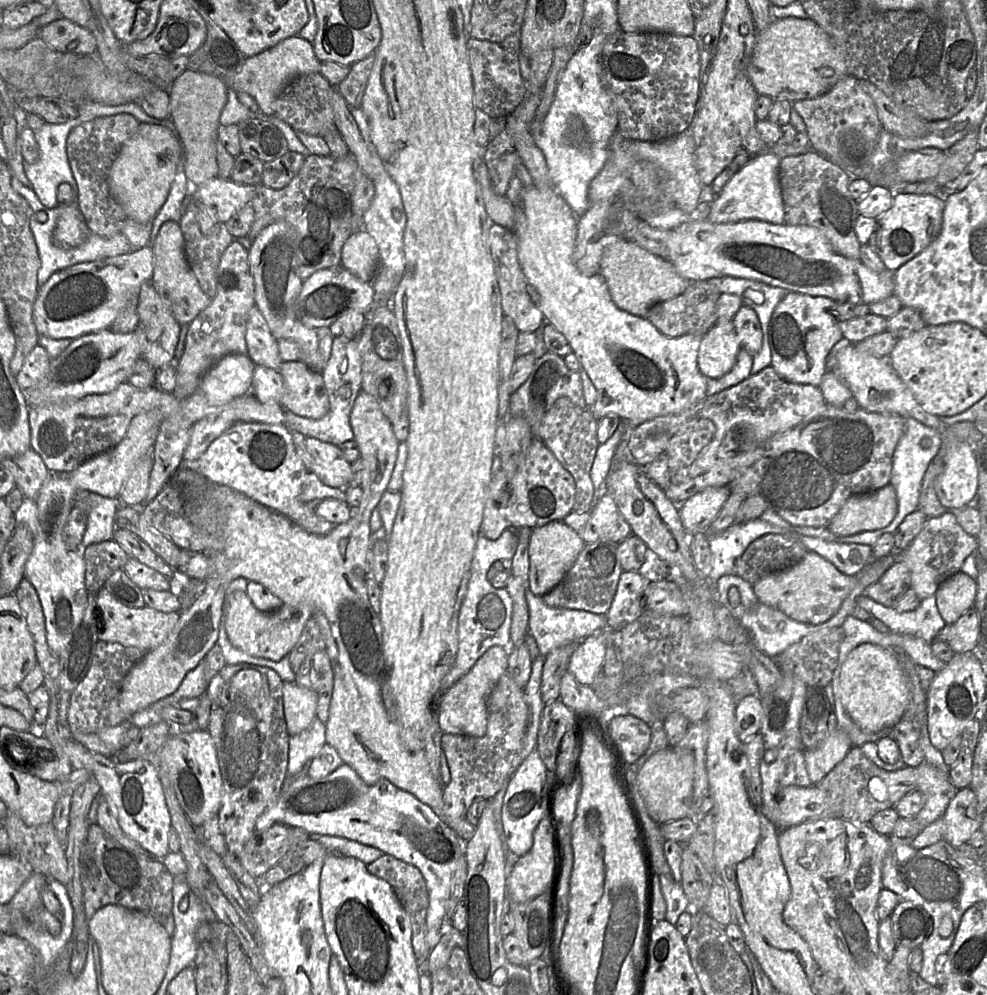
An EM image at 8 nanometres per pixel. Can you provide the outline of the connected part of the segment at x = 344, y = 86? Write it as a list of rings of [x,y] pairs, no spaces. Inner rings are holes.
[[[370,54],[352,64],[346,78],[336,87],[350,107],[361,107],[373,63],[374,54]]]

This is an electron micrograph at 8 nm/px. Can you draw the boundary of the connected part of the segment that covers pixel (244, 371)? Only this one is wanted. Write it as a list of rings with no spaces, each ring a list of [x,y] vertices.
[[[230,354],[219,360],[201,379],[198,391],[202,392],[211,405],[221,406],[233,399],[251,393],[254,362],[247,354]]]

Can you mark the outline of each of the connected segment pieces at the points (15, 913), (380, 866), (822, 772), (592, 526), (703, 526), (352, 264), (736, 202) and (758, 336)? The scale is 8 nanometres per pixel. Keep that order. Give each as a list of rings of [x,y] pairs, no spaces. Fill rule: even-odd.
[[[34,872],[9,901],[8,906],[12,915],[12,933],[19,938],[26,940],[33,947],[37,957],[36,973],[37,975],[40,975],[41,972],[50,969],[56,963],[72,935],[73,909],[67,889],[61,882],[55,879],[46,878],[42,873]],[[45,885],[50,887],[63,910],[61,931],[56,936],[51,935],[46,928],[37,921],[37,911],[44,906],[41,899],[41,890]]]
[[[385,853],[374,862],[368,864],[367,870],[370,874],[387,881],[391,885],[401,905],[409,915],[412,928],[412,947],[417,966],[420,967],[423,962],[428,961],[430,956],[428,941],[431,935],[427,927],[429,895],[423,875],[417,867]]]
[[[840,729],[832,733],[815,749],[804,749],[804,759],[809,778],[818,784],[848,754],[853,747],[849,737]]]
[[[604,494],[597,497],[591,508],[591,517],[578,533],[585,543],[610,541],[620,543],[632,534],[614,499]]]
[[[728,485],[709,487],[679,506],[681,523],[689,536],[707,532],[731,494]]]
[[[365,229],[354,232],[345,242],[341,266],[363,282],[373,280],[381,266],[380,253],[376,241]]]
[[[771,152],[754,157],[723,187],[710,205],[707,221],[714,224],[759,220],[772,224],[784,224],[784,205],[779,182],[780,160]]]
[[[741,306],[732,318],[741,349],[755,356],[762,347],[762,327],[754,309]]]

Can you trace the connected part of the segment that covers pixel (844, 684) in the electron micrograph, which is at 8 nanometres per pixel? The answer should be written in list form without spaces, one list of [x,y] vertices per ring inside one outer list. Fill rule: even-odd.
[[[871,643],[860,644],[848,654],[840,674],[840,687],[845,711],[867,734],[891,730],[910,703],[909,682],[898,659],[889,649]]]

